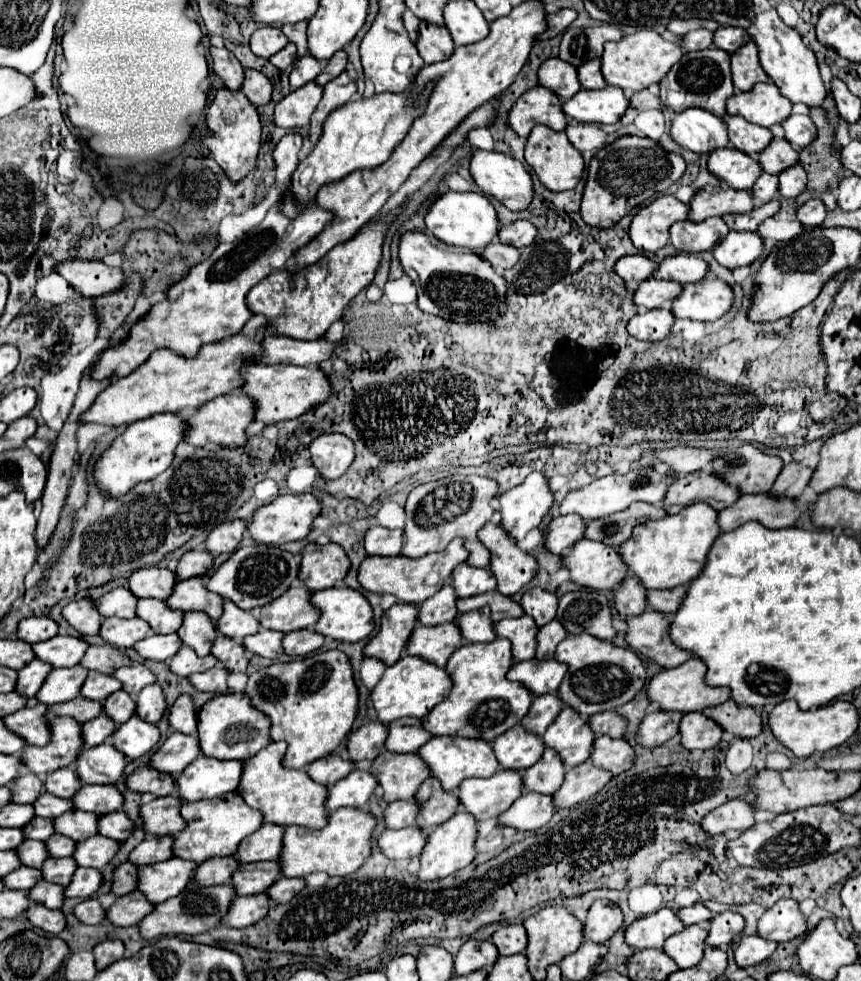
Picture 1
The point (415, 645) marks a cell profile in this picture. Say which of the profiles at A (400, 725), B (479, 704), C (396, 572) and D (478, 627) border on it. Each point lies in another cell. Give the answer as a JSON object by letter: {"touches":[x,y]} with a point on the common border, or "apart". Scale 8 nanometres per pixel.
{"A":"apart","B":{"touches":[452,654]},"C":"apart","D":{"touches":[460,631]}}

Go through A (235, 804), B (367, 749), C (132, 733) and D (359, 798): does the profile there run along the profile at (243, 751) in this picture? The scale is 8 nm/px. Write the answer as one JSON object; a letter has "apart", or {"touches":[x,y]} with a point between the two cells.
{"A":"apart","B":"apart","C":"apart","D":"apart"}

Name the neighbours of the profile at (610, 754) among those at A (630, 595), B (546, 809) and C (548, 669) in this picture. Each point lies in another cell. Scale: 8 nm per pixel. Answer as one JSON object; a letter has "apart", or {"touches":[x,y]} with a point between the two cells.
{"A":"apart","B":"apart","C":"apart"}

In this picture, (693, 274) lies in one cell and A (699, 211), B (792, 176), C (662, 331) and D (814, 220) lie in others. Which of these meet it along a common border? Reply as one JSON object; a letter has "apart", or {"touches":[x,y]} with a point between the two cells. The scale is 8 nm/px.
{"A":"apart","B":"apart","C":"apart","D":"apart"}

